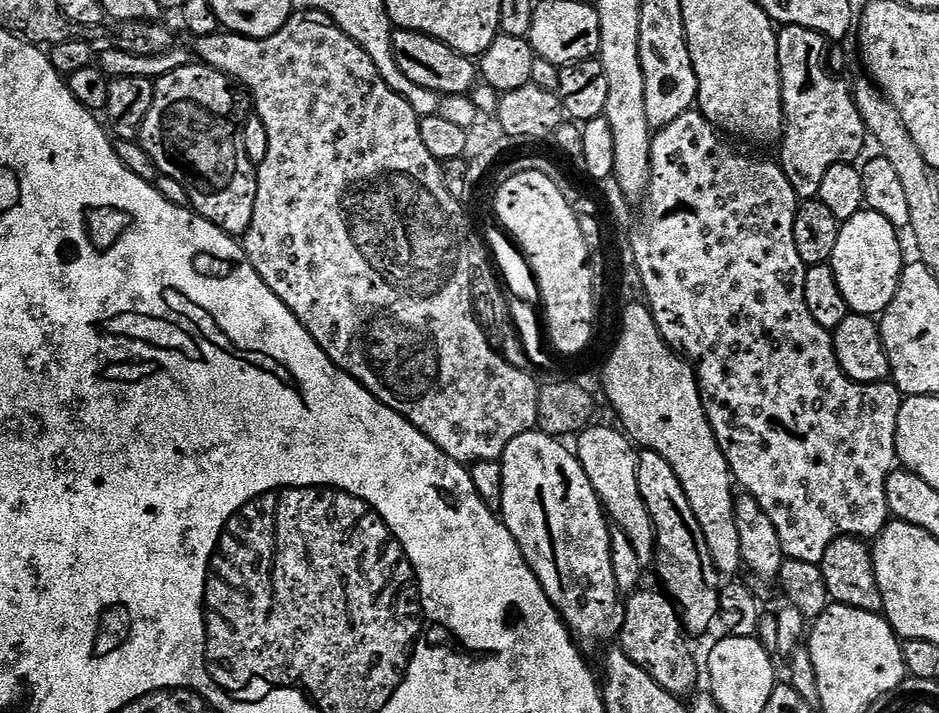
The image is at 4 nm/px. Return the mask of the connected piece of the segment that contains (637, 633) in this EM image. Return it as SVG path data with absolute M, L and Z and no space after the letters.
M637 590L625 599L628 600L625 604L623 601L622 616L624 612L624 621L620 624L618 647L628 655L630 662L634 662L634 666L642 666L642 670L646 670L646 674L650 674L650 678L654 678L654 682L658 682L658 686L662 686L662 690L666 690L671 696L687 697L697 687L697 685L695 686L696 660L692 657L691 650L688 649L687 642L689 643L689 641L685 636L680 613L673 601L668 599L661 591L644 591Z

